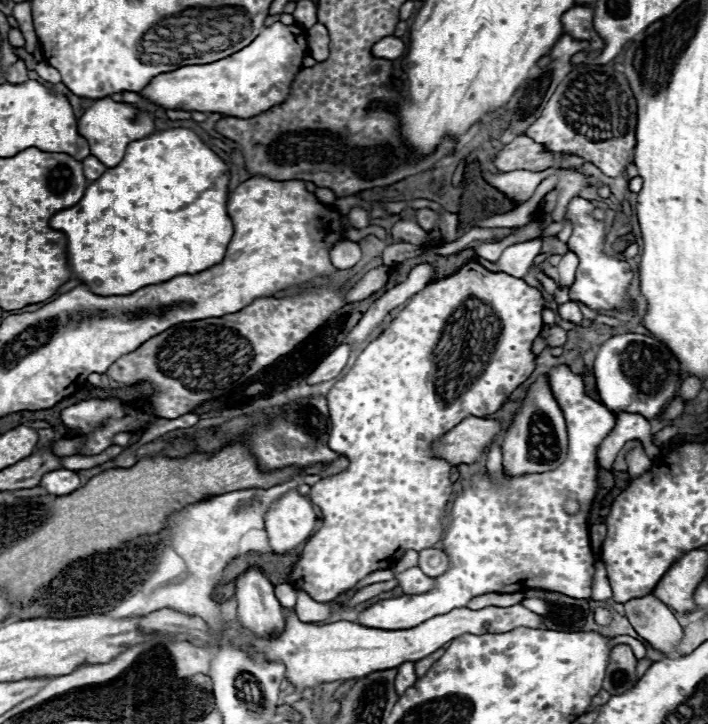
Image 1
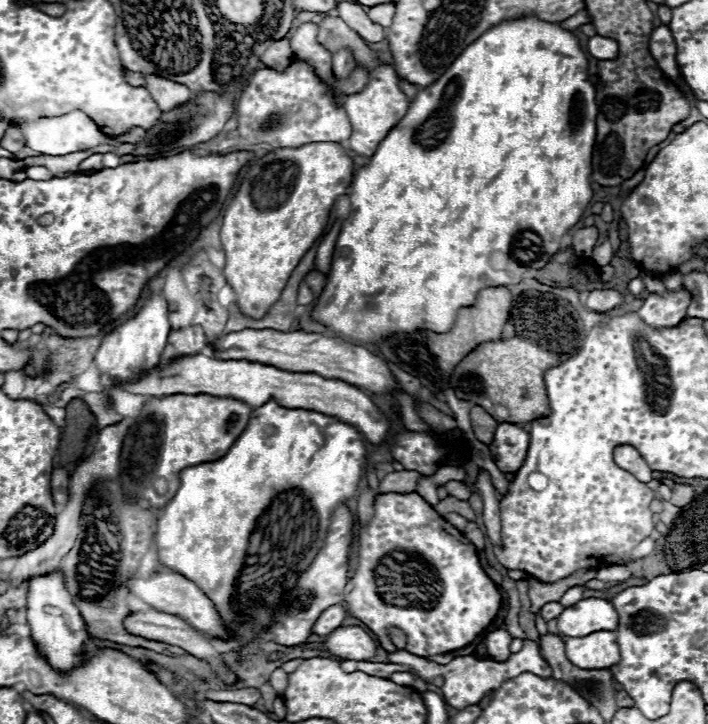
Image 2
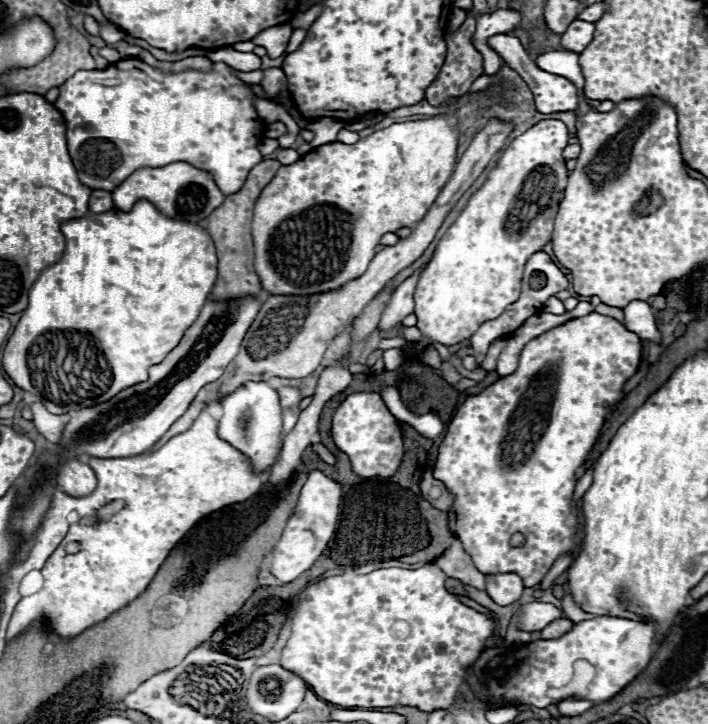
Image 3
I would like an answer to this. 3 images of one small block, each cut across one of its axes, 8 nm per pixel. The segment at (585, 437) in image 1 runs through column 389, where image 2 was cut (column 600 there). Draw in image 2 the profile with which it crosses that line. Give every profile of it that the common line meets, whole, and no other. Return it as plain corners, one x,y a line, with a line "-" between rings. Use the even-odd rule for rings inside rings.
586,598
566,608
558,618
558,634
564,638
578,638
592,630
616,630
618,612
602,598

